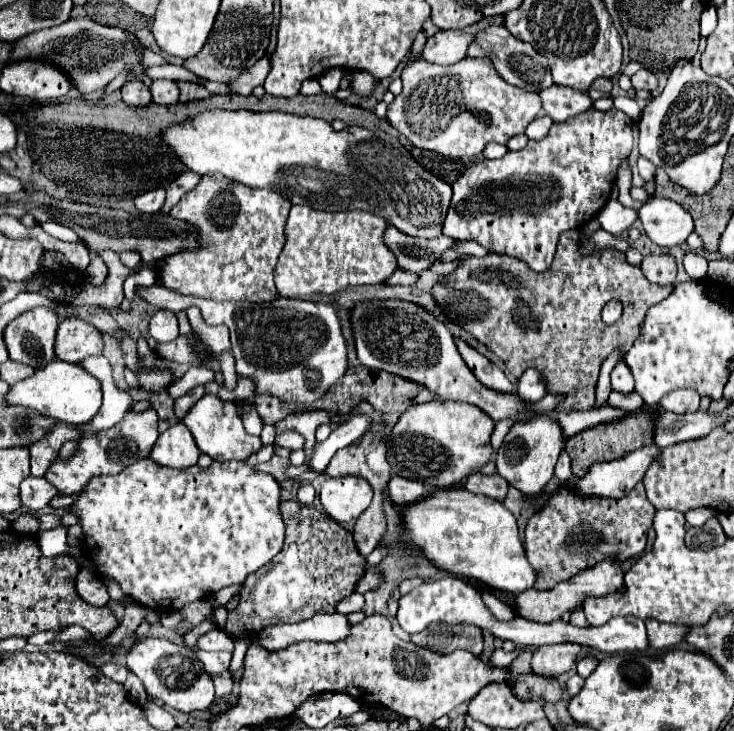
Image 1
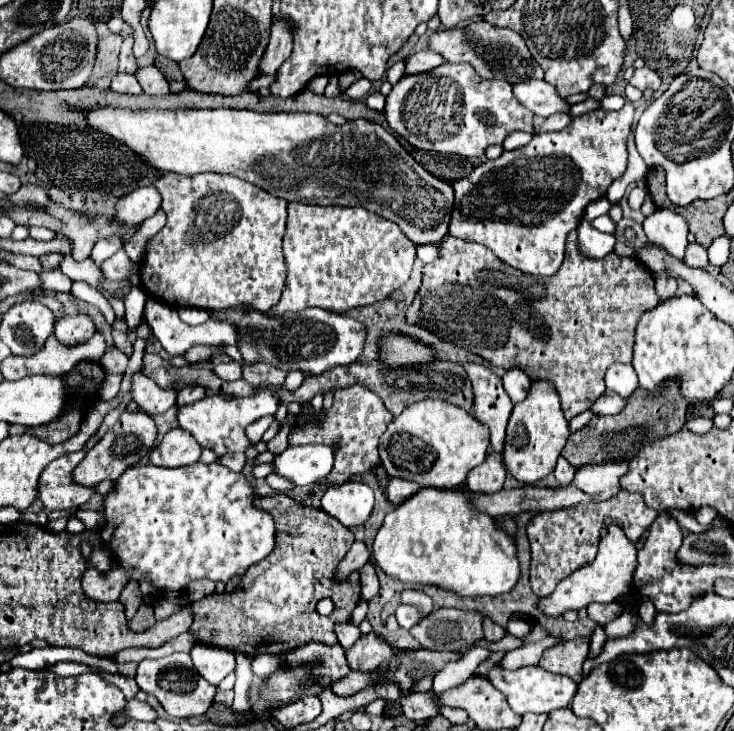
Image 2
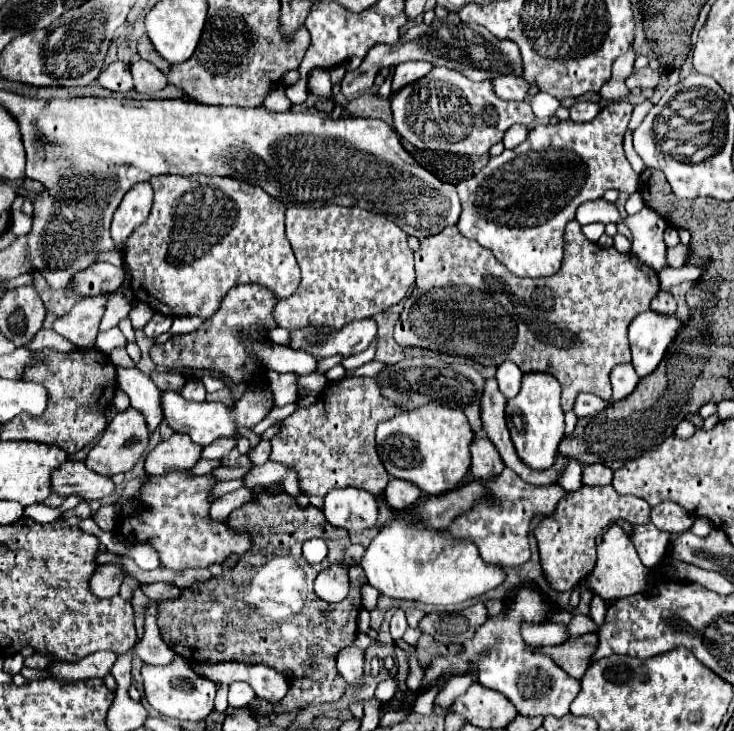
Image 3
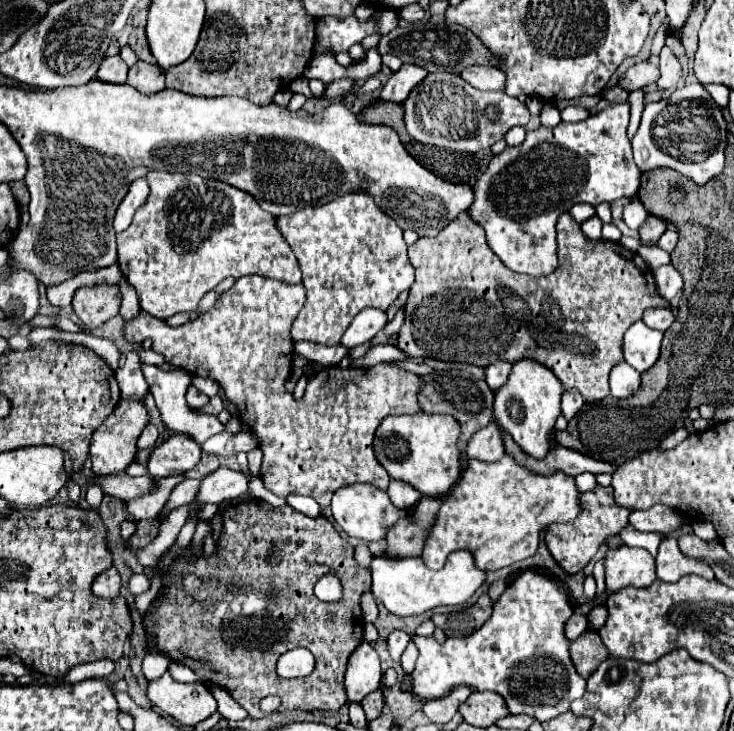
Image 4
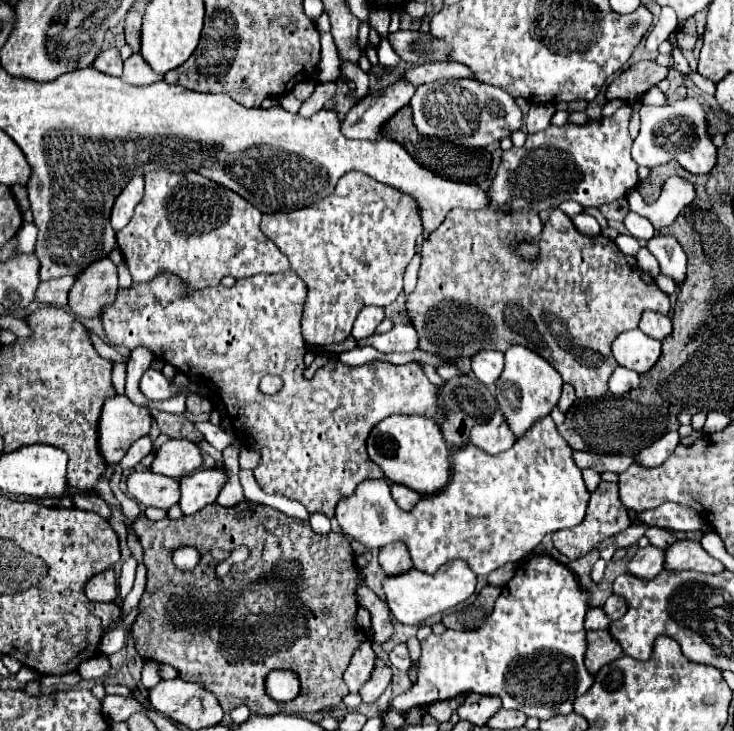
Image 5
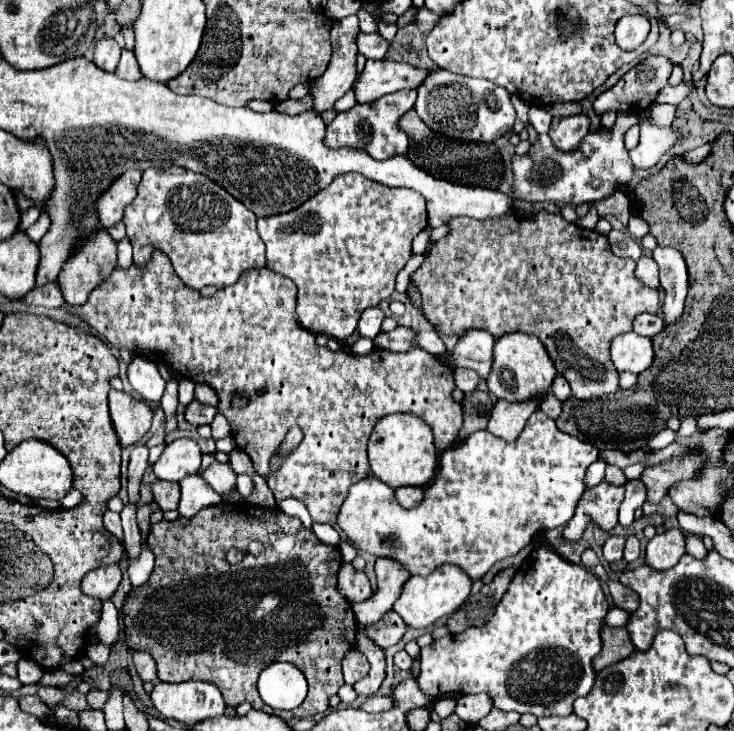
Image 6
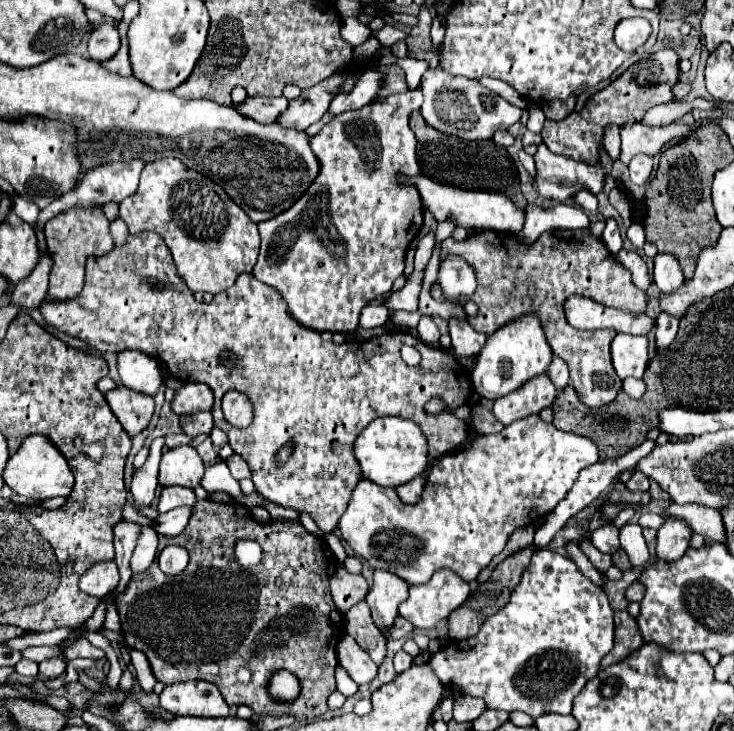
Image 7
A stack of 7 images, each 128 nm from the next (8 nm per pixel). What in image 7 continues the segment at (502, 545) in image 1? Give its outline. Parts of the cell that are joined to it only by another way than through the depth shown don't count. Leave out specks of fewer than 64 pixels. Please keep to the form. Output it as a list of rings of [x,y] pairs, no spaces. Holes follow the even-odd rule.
[[[442,568],[442,570],[436,570],[426,584],[410,586],[410,596],[400,604],[398,612],[416,628],[434,628],[440,620],[446,620],[452,610],[462,606],[468,596],[470,596],[470,586],[458,574],[448,572],[448,568]]]

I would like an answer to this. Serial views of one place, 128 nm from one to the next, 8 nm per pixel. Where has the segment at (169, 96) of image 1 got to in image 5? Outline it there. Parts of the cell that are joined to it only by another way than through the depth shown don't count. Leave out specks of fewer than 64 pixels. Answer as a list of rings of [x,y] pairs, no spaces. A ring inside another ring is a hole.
[[[134,52],[128,60],[124,60],[124,72],[120,78],[132,86],[144,86],[144,84],[152,84],[152,82],[160,80],[162,76],[154,74],[152,68],[148,64],[144,64],[142,56]]]

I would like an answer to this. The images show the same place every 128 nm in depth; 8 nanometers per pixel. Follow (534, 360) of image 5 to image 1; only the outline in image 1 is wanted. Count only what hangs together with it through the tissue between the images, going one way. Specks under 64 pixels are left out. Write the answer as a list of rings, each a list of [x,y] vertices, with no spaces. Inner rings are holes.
[[[536,416],[536,420],[528,420],[528,424],[514,424],[510,428],[504,444],[496,454],[496,472],[522,494],[538,496],[546,482],[552,478],[562,450],[564,434],[560,432],[560,424],[556,424],[556,420],[548,420],[548,416]]]

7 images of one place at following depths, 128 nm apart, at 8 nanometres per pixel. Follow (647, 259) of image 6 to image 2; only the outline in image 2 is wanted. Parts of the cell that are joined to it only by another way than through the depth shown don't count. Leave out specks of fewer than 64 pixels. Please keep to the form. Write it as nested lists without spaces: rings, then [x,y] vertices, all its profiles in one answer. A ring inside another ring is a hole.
[[[692,242],[688,244],[686,248],[686,254],[682,258],[682,262],[686,266],[694,266],[694,268],[702,268],[708,264],[708,256],[706,256],[706,248],[702,248],[698,242]]]

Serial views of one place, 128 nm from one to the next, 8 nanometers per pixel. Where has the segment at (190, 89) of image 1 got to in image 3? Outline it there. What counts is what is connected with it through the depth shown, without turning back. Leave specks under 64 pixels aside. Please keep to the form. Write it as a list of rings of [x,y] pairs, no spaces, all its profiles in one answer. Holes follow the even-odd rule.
[[[142,36],[142,38],[138,40],[138,54],[140,54],[140,58],[142,58],[142,60],[152,62],[152,64],[154,64],[156,68],[160,68],[164,74],[170,70],[170,64],[168,64],[166,60],[162,60],[162,56],[154,50],[152,42],[148,40],[148,36]]]

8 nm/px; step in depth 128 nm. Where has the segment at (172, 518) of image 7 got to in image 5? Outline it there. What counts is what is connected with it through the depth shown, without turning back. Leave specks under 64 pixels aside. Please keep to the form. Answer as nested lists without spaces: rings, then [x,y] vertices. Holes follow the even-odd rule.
[[[202,470],[192,476],[180,478],[180,508],[184,514],[196,514],[208,504],[216,502],[218,492],[226,482],[224,470]]]

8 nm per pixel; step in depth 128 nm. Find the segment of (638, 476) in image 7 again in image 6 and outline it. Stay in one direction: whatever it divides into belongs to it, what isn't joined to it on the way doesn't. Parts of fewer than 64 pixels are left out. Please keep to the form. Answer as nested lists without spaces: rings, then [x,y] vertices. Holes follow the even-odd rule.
[[[630,480],[630,482],[624,484],[624,488],[626,488],[626,498],[620,506],[618,522],[622,526],[630,526],[634,522],[636,508],[640,508],[646,500],[646,484],[642,480]]]

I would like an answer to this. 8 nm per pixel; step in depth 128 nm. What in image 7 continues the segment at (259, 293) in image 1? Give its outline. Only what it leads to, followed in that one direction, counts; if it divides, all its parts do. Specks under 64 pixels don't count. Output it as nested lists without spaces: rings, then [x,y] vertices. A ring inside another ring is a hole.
[[[162,158],[144,166],[138,190],[134,192],[134,196],[122,200],[120,204],[120,218],[128,224],[130,234],[152,230],[164,238],[166,246],[172,252],[180,278],[192,292],[218,294],[228,290],[242,272],[252,272],[258,258],[260,236],[256,224],[230,200],[222,186],[184,166],[178,158]]]

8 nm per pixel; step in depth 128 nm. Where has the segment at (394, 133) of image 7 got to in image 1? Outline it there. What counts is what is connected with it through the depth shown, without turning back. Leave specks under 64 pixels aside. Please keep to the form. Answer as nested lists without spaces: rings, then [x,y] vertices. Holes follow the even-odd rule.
[[[438,32],[432,38],[428,38],[420,58],[428,60],[430,64],[456,64],[466,56],[466,48],[472,42],[472,34],[462,34],[462,32]],[[292,206],[290,220],[286,222],[286,244],[276,264],[276,288],[282,298],[310,298],[310,296],[334,296],[350,286],[376,286],[386,284],[386,280],[398,270],[396,256],[386,248],[384,232],[388,222],[370,212],[346,210],[346,212],[324,212],[310,206]]]

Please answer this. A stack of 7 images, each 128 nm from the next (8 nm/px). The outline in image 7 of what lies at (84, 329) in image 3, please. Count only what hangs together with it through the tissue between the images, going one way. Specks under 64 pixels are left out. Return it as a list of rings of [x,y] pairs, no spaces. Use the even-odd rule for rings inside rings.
[[[68,208],[56,214],[44,226],[48,256],[52,256],[52,272],[48,298],[50,300],[72,300],[84,286],[84,262],[88,256],[104,256],[114,248],[114,240],[108,230],[108,218],[102,208]]]

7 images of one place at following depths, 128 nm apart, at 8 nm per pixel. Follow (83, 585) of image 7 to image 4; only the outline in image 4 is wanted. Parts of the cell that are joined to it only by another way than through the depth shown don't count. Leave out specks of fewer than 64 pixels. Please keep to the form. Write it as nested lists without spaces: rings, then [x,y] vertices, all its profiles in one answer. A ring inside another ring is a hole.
[[[108,568],[106,572],[102,572],[94,584],[92,584],[92,592],[94,596],[103,599],[113,599],[120,592],[120,574],[116,568]]]

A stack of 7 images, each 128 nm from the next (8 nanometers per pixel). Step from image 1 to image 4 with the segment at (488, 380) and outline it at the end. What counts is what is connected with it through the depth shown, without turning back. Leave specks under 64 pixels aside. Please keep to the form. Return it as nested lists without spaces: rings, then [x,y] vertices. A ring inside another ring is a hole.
[[[506,434],[506,452],[510,452],[520,464],[528,466],[530,470],[538,472],[538,474],[550,474],[554,470],[562,470],[568,476],[578,476],[582,472],[590,472],[590,474],[612,474],[618,466],[602,462],[602,460],[592,460],[590,456],[584,456],[580,452],[572,452],[570,448],[556,448],[554,452],[550,452],[544,460],[532,460],[532,456],[526,456],[518,444]]]

